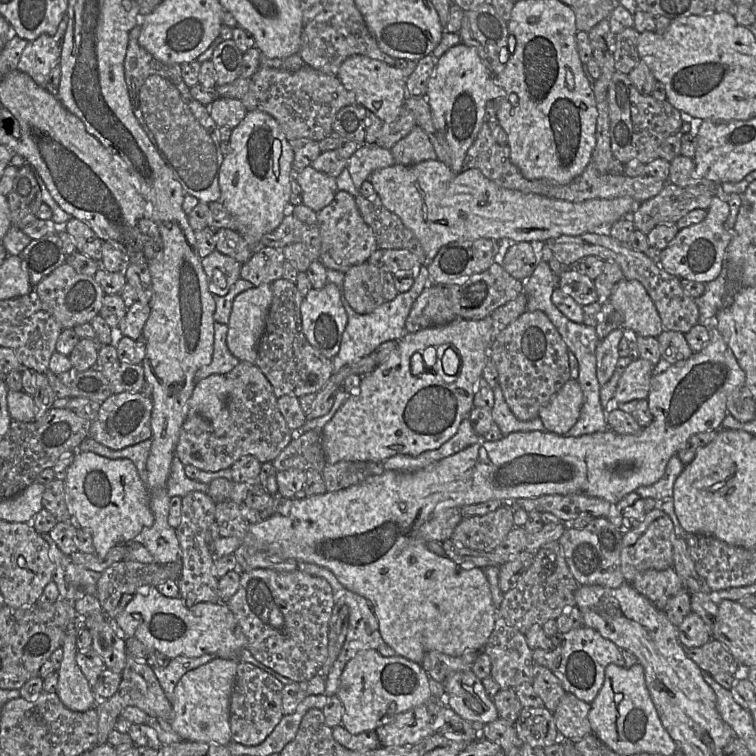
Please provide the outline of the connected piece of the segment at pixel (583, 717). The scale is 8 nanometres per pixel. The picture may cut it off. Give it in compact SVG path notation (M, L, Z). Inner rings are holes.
M566 693L553 712L560 738L571 740L575 743L592 734L588 717L590 709L591 704L571 693Z

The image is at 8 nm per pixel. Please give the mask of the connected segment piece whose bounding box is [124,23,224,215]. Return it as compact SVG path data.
M137 23L129 33L124 60L125 80L133 113L165 164L172 171L175 179L181 184L185 193L182 209L188 215L199 201L207 204L220 201L219 172L224 155L220 150L219 127L210 116L208 107L195 100L191 95L190 88L181 77L180 65L166 64L157 60L140 46L139 35L140 24Z

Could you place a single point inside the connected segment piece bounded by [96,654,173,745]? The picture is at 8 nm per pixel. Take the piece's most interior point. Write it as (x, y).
(139, 687)

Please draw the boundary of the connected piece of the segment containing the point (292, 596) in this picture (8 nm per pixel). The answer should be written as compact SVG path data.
M300 570L242 572L237 592L226 603L247 639L247 649L265 666L294 682L308 682L327 657L333 591L326 579Z

